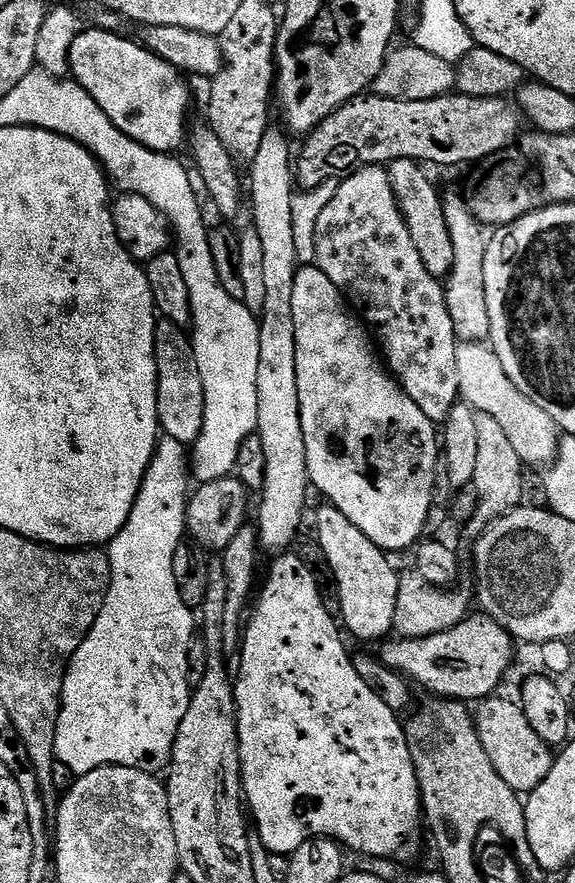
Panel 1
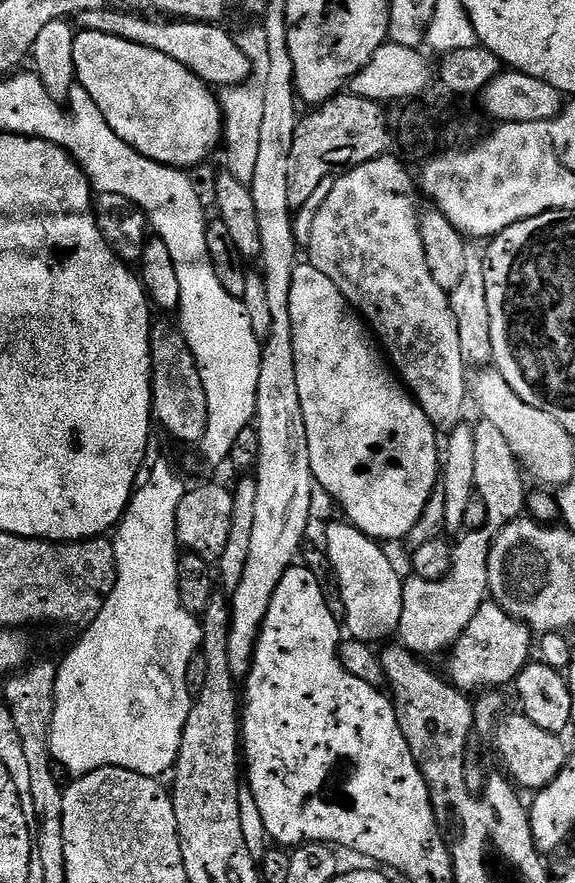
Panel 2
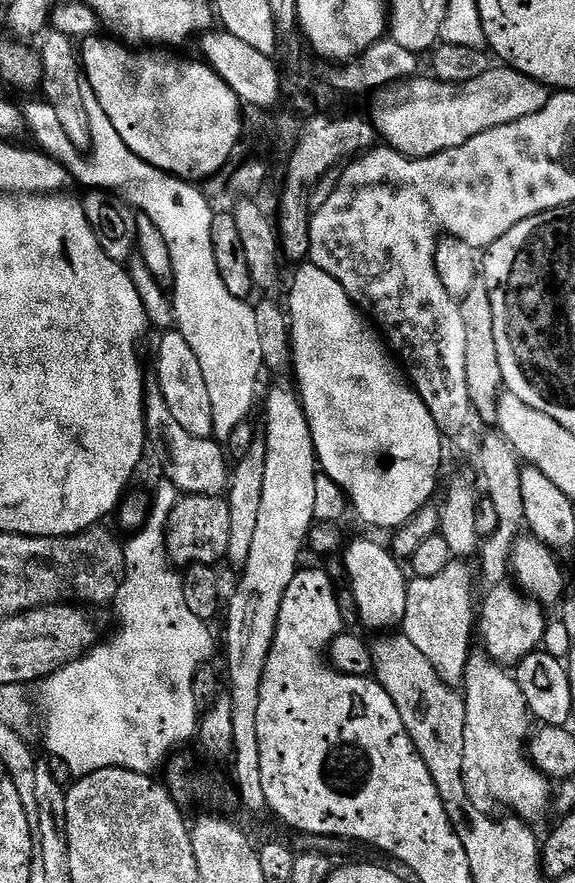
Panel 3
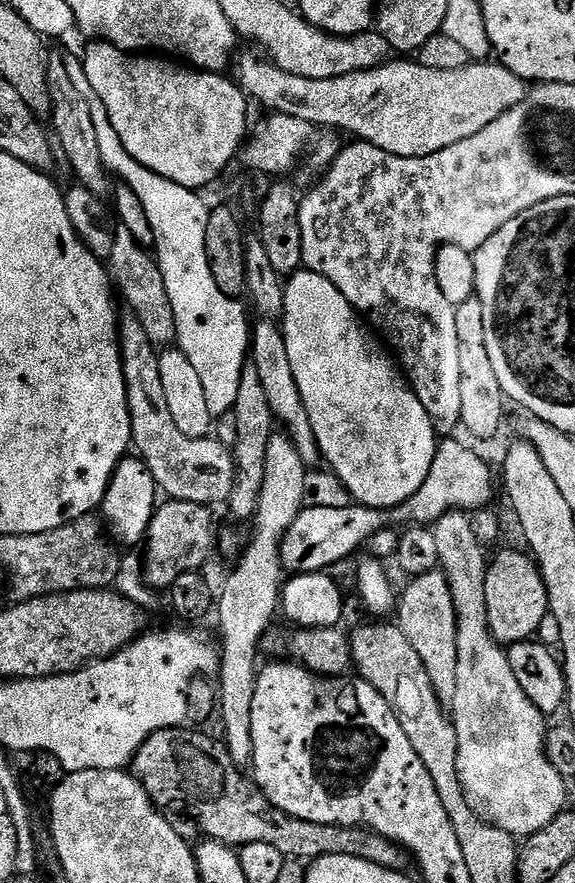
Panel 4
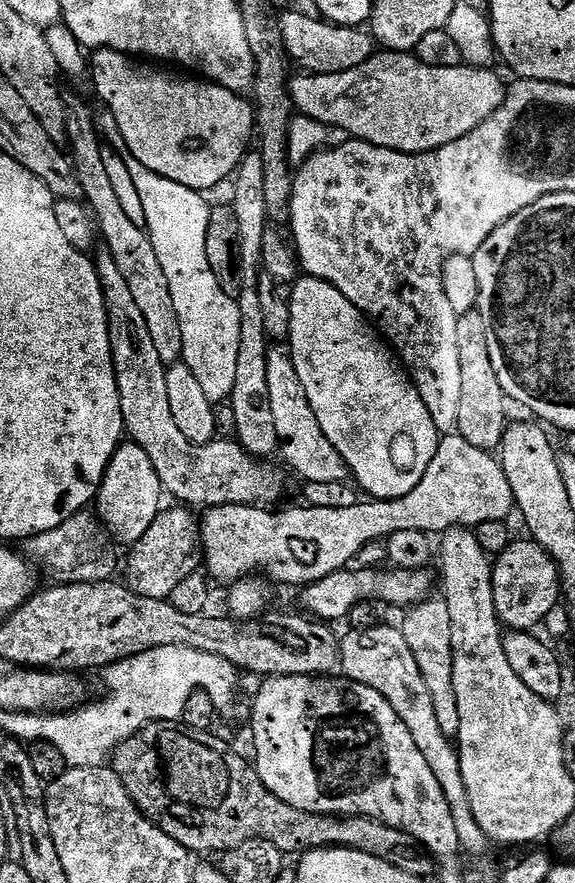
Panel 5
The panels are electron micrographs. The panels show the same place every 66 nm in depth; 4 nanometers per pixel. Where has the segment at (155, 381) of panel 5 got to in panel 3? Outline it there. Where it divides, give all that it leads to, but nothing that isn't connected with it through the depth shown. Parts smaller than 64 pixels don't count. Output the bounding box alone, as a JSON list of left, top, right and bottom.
[144,382,230,496]

